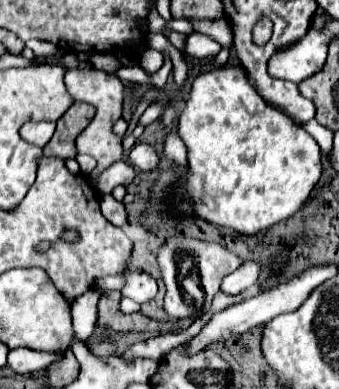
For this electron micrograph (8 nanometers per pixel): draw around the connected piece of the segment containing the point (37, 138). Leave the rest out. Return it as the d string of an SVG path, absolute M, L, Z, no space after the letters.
M27 121L21 127L21 137L37 147L45 147L47 141L51 139L55 131L55 123L53 121Z

